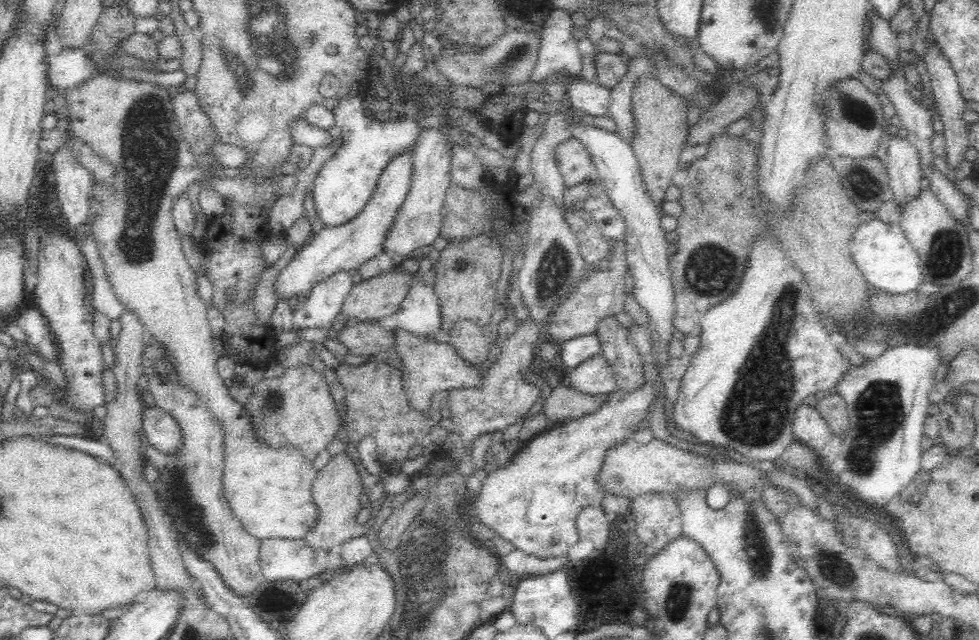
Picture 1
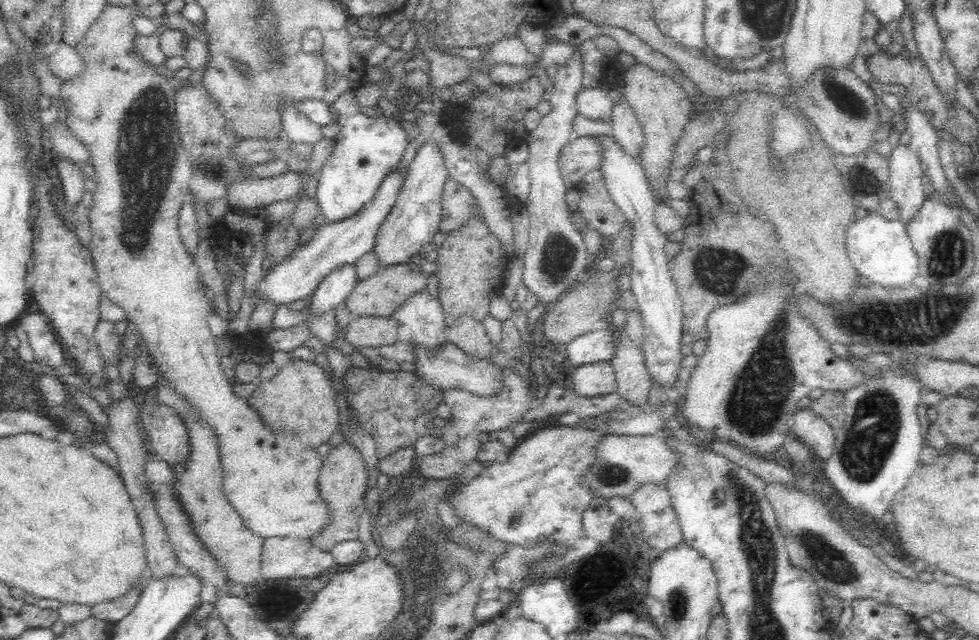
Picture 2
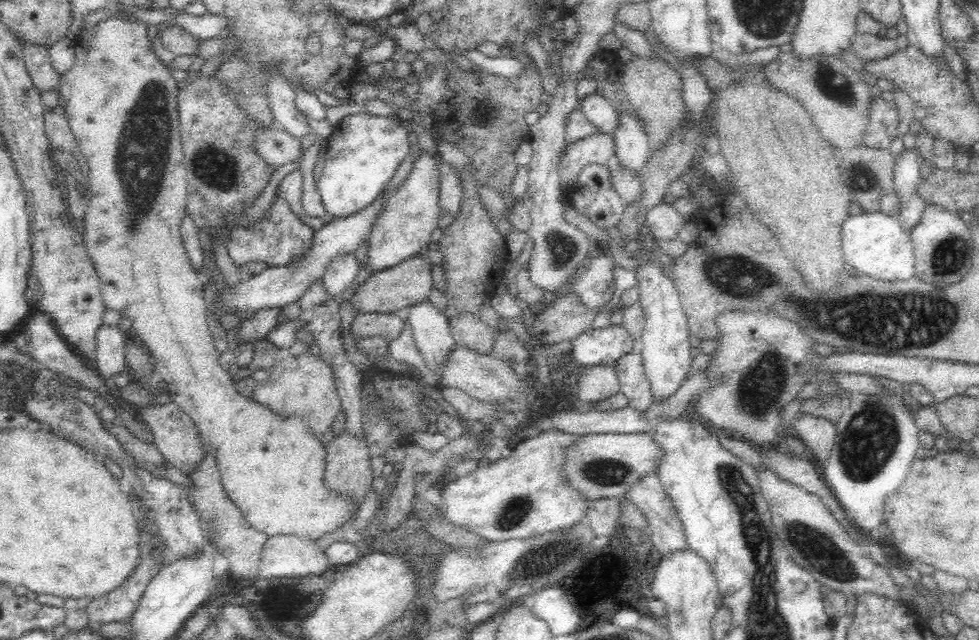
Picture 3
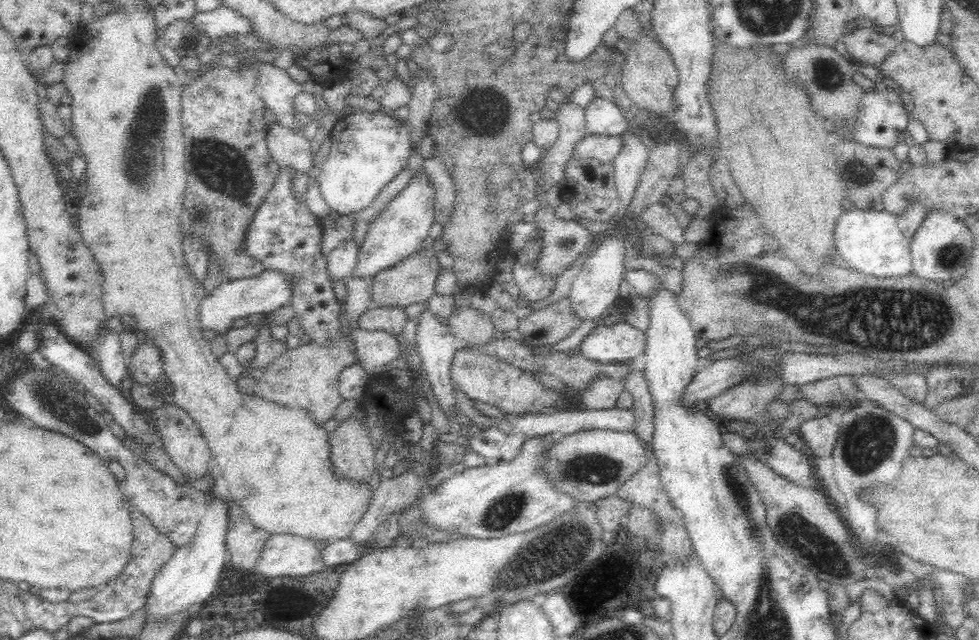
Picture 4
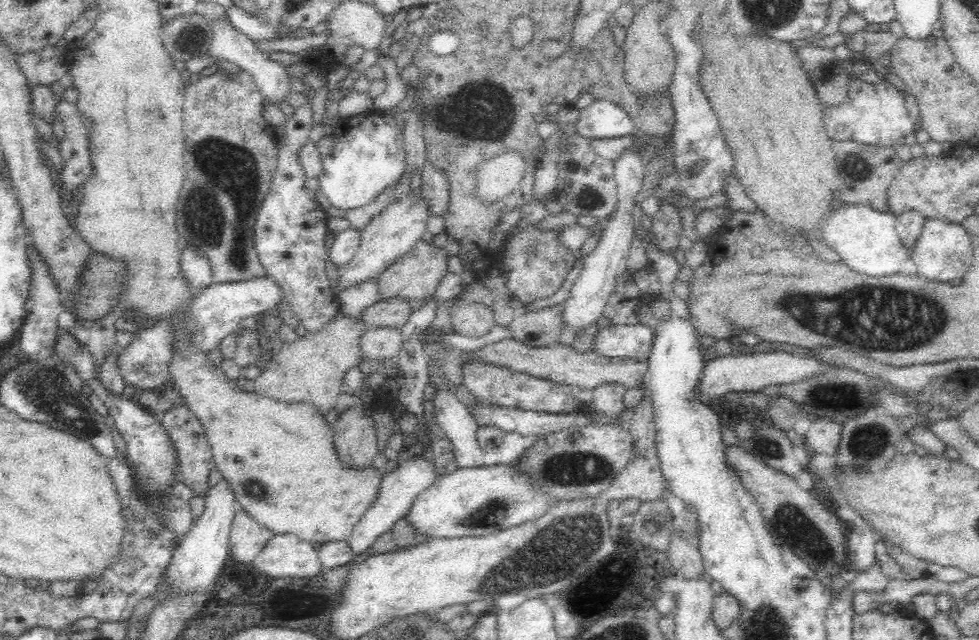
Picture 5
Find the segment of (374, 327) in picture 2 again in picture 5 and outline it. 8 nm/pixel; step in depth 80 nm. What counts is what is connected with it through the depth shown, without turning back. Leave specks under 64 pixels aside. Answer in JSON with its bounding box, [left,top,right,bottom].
[361,297,412,328]

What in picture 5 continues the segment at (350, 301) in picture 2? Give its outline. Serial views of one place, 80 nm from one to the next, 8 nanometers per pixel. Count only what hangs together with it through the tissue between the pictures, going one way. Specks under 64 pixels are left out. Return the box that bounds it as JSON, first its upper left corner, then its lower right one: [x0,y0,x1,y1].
[376,240,448,300]

